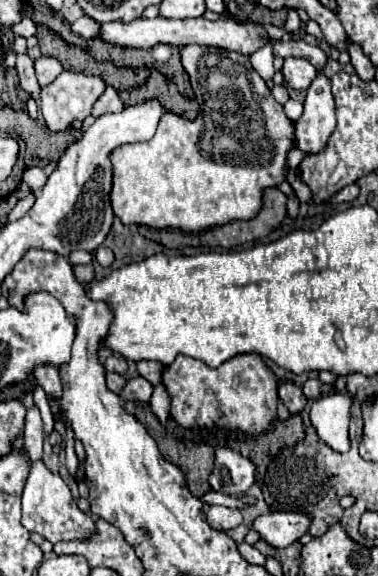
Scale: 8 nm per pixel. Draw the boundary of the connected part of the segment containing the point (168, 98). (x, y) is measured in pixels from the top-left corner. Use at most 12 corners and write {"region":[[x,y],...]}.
{"region":[[155,68],[143,86],[129,92],[129,104],[159,100],[167,112],[193,120],[195,100]]}

